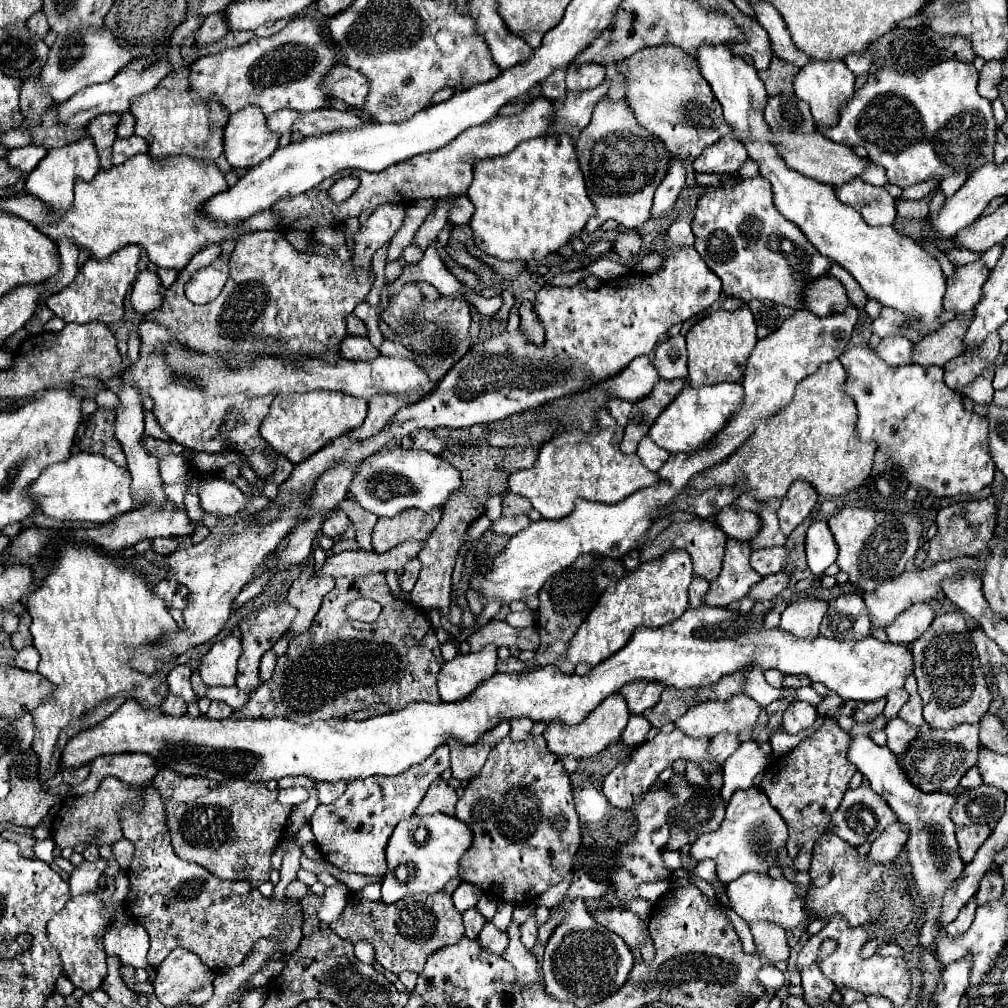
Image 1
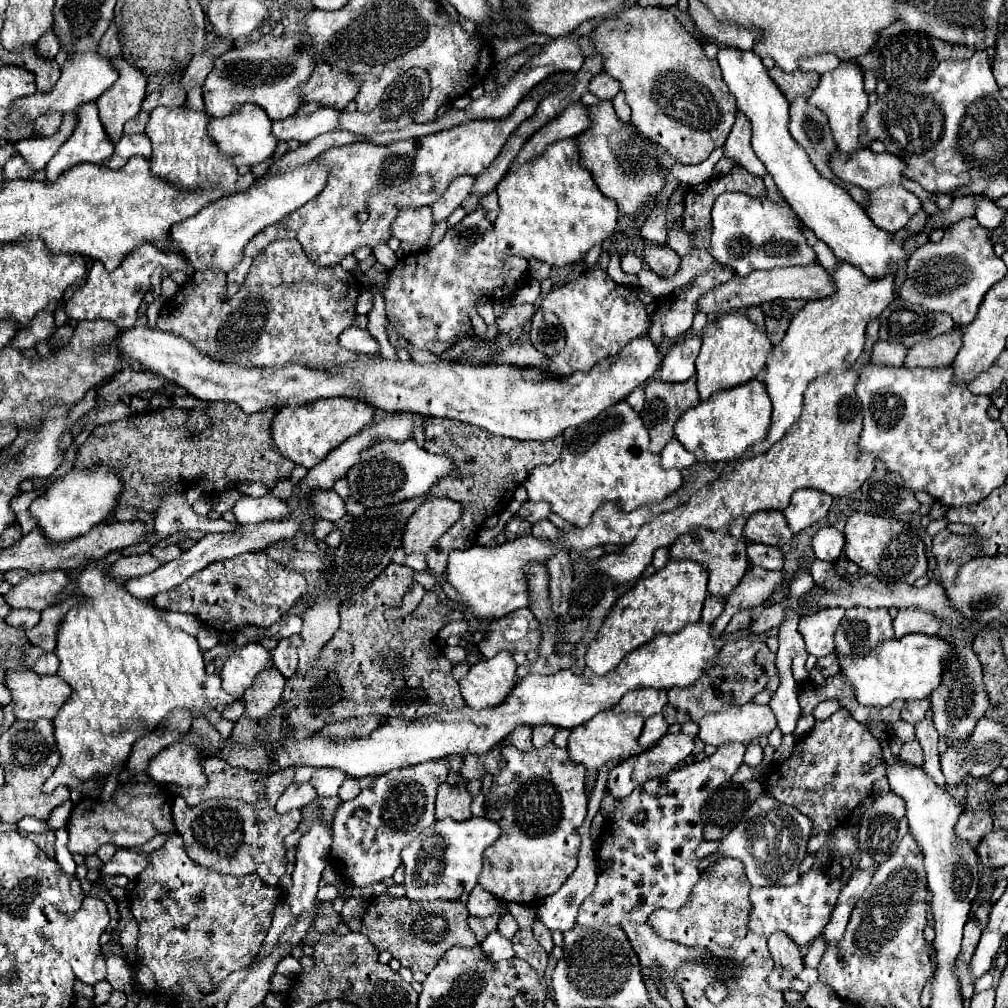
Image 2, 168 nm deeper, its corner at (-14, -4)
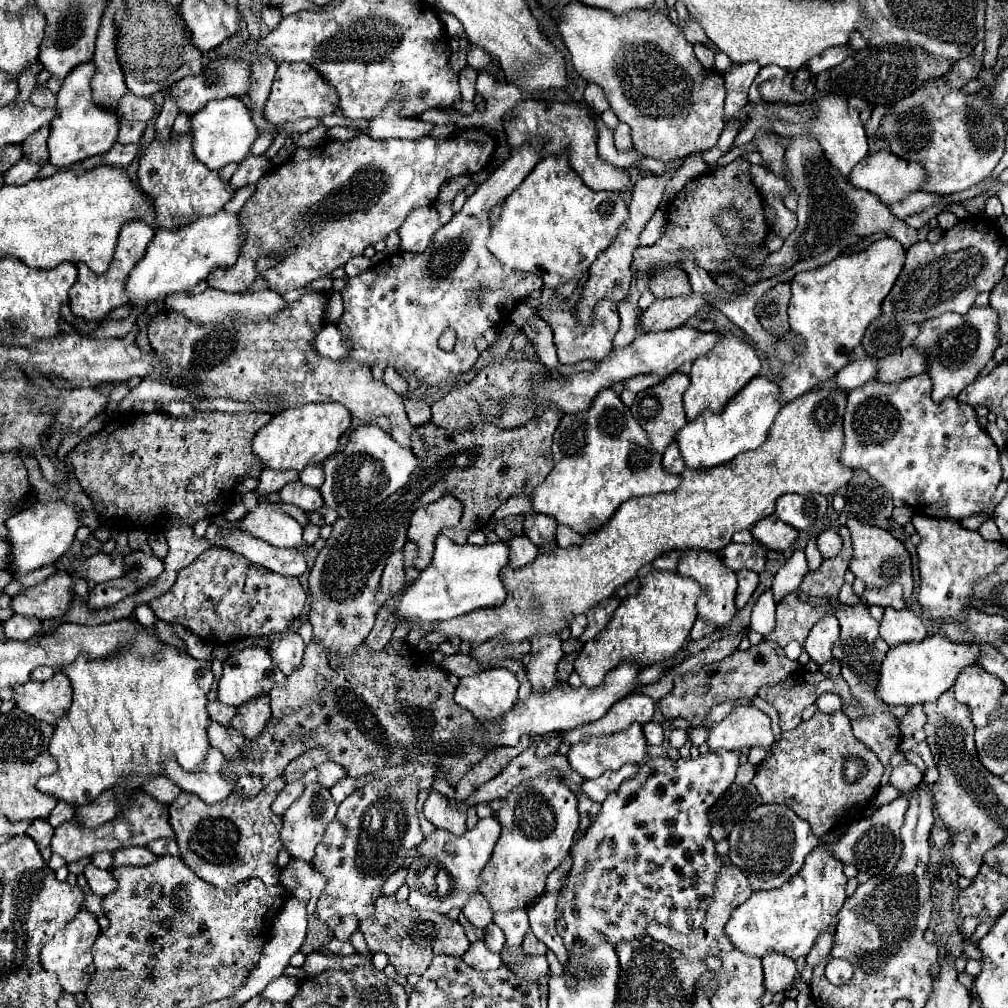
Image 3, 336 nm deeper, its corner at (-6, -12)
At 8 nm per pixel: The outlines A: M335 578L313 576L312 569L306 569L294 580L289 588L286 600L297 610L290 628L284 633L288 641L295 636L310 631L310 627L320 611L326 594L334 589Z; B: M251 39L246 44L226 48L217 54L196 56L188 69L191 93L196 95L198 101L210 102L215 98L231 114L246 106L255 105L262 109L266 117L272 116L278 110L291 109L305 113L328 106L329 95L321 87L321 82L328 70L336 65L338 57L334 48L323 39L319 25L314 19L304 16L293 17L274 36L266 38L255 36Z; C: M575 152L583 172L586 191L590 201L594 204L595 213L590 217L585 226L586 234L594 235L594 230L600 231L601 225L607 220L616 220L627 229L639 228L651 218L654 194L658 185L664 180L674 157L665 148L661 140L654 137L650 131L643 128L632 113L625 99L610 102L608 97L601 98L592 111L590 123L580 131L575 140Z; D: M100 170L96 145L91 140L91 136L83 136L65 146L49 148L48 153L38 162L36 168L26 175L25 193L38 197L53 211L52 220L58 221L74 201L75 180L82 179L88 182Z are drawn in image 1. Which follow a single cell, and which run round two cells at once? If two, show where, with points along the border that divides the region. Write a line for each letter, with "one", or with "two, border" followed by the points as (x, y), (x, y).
A: one
B: one
C: one
D: one

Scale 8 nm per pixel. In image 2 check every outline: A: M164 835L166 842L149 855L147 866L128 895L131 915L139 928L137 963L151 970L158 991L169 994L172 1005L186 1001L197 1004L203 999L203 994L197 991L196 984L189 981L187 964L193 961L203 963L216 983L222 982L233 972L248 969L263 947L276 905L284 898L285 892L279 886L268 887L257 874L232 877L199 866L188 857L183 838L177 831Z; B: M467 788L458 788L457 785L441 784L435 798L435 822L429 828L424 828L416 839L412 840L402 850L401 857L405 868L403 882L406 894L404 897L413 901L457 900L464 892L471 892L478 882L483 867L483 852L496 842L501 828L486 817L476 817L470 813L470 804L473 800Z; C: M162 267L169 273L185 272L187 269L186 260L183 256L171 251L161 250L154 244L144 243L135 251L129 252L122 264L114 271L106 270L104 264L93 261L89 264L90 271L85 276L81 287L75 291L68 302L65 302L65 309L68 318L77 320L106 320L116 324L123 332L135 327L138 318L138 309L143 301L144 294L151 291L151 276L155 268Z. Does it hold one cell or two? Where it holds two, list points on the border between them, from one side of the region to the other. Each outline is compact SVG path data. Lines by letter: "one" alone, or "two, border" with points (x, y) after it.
A: one
B: two, border (472, 816), (462, 820), (451, 817), (435, 820)
C: one

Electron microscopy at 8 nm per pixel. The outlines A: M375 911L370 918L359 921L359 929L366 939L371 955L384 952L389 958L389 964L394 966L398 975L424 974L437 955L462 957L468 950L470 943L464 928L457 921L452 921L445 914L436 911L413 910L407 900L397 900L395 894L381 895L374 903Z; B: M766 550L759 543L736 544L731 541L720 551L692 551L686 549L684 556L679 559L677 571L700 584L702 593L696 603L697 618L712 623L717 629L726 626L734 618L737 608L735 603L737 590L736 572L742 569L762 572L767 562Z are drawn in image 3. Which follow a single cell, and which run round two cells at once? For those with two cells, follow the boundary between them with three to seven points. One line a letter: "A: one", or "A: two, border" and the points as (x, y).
A: one
B: two, border (717, 551), (719, 557), (735, 573)

